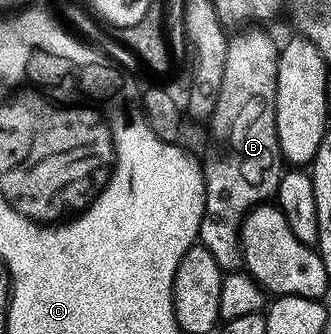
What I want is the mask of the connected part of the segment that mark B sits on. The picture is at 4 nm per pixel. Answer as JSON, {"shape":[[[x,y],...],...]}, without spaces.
{"shape":[[[239,28],[227,39],[225,72],[221,75],[221,92],[217,92],[215,107],[209,119],[211,139],[207,151],[201,157],[203,175],[203,204],[199,219],[198,245],[204,246],[217,260],[220,271],[235,272],[243,266],[243,253],[239,247],[239,228],[243,217],[254,206],[262,206],[274,199],[279,178],[285,163],[279,152],[277,120],[275,119],[275,97],[277,96],[277,60],[280,47],[266,34],[263,28]]]}

